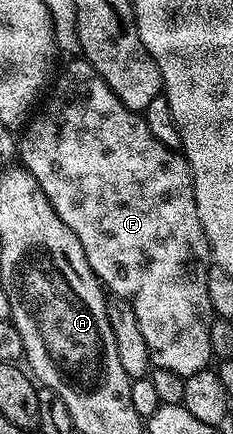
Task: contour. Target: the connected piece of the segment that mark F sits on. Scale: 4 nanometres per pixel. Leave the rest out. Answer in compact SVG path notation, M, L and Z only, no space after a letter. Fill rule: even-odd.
M78 61L73 63L65 72L56 76L52 84L53 96L44 100L45 108L41 116L30 118L27 126L19 135L19 159L26 171L29 171L39 181L47 201L59 213L63 225L79 237L79 245L83 245L83 253L87 253L87 261L91 269L97 274L98 279L116 298L126 299L135 309L135 317L139 321L139 330L143 332L143 341L147 341L149 361L153 367L171 369L171 373L179 373L186 377L192 377L195 373L206 370L210 366L209 361L214 358L211 345L211 327L215 320L211 309L211 297L207 297L207 273L211 266L211 252L209 250L209 238L205 236L203 225L199 221L199 209L195 205L195 189L189 162L185 160L180 150L163 145L147 129L147 121L136 111L129 111L115 97L115 93L97 76L97 71L90 63Z

